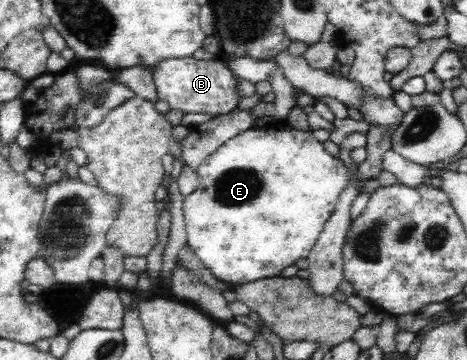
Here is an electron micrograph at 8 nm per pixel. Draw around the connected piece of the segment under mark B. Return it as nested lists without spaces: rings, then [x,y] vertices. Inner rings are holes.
[[[193,57],[164,60],[153,67],[152,72],[158,101],[167,102],[170,110],[183,111],[184,115],[201,113],[221,116],[236,110],[241,102],[237,94],[237,78],[221,58],[209,62]]]

